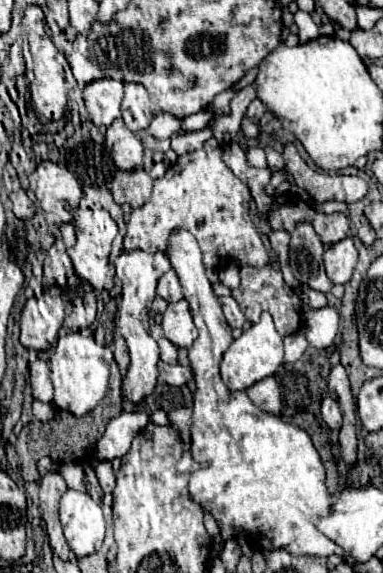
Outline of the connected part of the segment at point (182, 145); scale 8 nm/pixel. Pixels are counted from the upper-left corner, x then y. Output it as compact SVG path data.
M205 127L203 131L195 131L195 133L175 133L171 137L171 149L177 153L177 155L183 155L183 153L189 153L189 151L195 151L195 149L201 149L203 143L211 137L211 129Z

